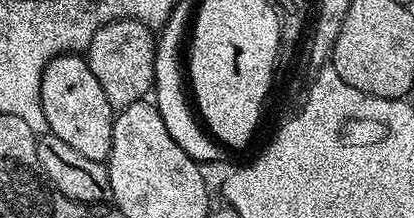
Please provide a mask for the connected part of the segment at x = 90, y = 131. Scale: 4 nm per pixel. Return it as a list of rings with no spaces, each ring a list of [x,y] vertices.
[[[77,53],[57,55],[43,69],[41,78],[43,113],[47,117],[49,134],[71,145],[83,157],[105,163],[113,144],[115,108],[107,101],[95,73],[91,73],[88,58]]]

